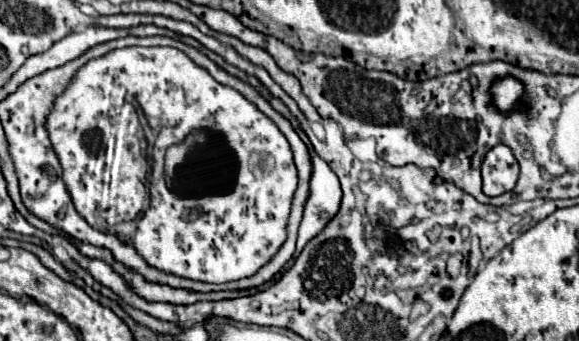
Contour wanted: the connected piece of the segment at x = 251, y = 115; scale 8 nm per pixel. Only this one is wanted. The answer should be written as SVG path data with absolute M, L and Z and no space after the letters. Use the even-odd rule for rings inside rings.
M123 47L87 61L53 101L45 129L51 135L51 147L59 155L63 181L77 213L93 229L97 227L133 245L147 265L163 273L203 283L245 279L267 265L287 239L287 219L299 181L289 141L279 127L239 91L217 83L207 69L193 63L193 59L175 47ZM199 127L223 133L233 149L239 161L235 191L225 195L179 197L165 187L166 150L169 145L181 143Z

